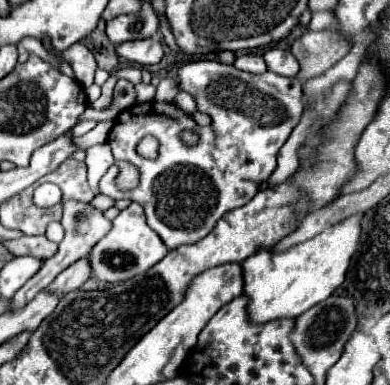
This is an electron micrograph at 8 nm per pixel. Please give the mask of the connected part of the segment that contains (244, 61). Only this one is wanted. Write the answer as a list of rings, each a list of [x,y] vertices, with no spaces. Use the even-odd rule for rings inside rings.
[[[243,53],[235,59],[235,67],[239,71],[247,71],[247,73],[265,73],[267,71],[267,63],[259,53]]]

